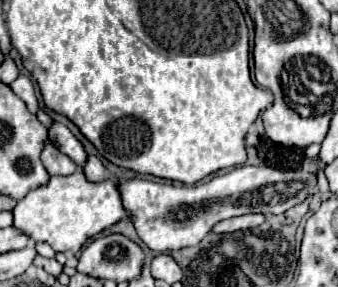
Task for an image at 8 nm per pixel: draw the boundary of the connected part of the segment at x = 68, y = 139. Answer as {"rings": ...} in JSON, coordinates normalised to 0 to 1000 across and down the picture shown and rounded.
{"rings":[[[157,429],[157,443],[145,449],[145,477],[175,512],[180,533],[192,533],[198,547],[210,547],[222,561],[222,575],[234,589],[246,589],[246,575],[257,561],[257,533],[246,519],[240,491],[186,429]]]}

